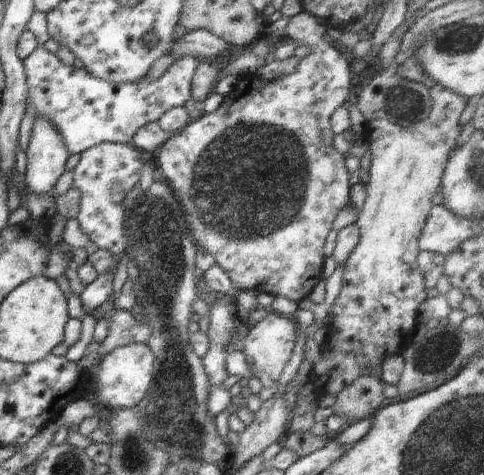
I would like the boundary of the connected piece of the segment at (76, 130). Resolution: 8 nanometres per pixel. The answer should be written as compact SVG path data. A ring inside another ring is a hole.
M38 45L34 53L23 60L26 87L28 87L26 109L31 106L34 110L34 121L46 119L46 123L54 125L70 155L81 155L84 151L107 142L132 145L136 131L140 127L158 122L158 119L172 107L185 106L191 96L192 77L198 68L198 63L199 59L186 56L174 61L166 73L156 80L147 82L146 77L140 77L138 81L132 81L132 83L110 83L106 79L92 75L86 67L66 65L60 61L58 55L49 52L42 45Z

